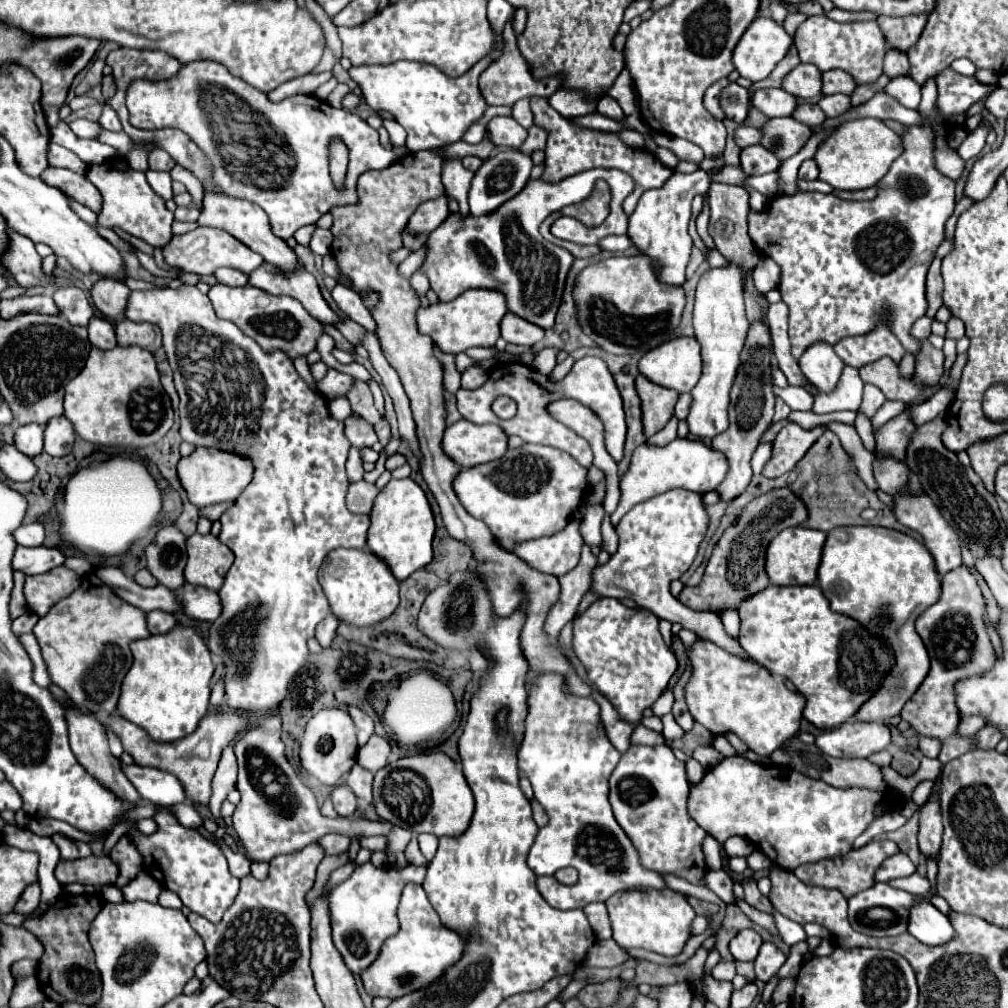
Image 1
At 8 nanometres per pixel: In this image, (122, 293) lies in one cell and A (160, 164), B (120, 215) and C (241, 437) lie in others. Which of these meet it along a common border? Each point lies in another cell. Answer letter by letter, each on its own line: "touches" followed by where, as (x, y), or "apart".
A: apart
B: apart
C: touches (125, 304)

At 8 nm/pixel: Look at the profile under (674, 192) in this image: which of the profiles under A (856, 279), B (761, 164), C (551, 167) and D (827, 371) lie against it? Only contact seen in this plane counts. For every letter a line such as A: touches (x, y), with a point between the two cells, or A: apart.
A: touches (762, 209)
B: touches (743, 170)
C: touches (647, 190)
D: apart

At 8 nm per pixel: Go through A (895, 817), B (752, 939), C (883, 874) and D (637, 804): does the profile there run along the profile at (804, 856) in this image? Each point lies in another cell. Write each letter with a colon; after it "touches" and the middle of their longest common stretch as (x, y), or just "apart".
A: touches (862, 833)
B: apart
C: apart
D: touches (690, 815)

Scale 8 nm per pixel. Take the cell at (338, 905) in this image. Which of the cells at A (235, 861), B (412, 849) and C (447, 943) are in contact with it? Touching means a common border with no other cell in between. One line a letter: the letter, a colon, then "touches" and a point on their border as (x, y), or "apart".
A: apart
B: touches (417, 865)
C: touches (398, 922)

